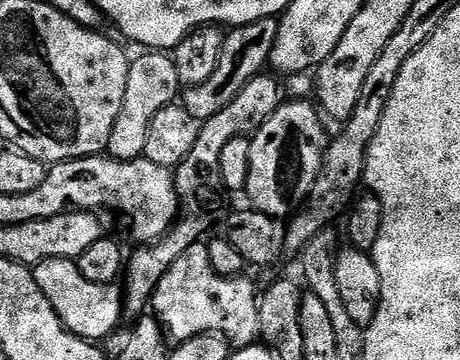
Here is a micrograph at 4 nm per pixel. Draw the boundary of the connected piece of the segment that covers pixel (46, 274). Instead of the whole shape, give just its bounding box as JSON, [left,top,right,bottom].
[32,258,123,342]

